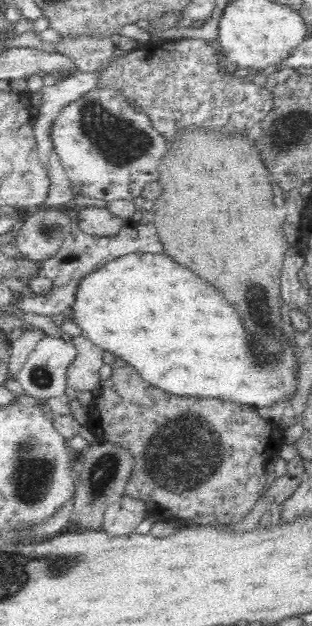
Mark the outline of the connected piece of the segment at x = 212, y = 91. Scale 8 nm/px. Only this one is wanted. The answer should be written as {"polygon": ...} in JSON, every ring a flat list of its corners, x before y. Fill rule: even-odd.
{"polygon":[[61,36,54,44,56,53,67,56,78,71,98,71,100,80,95,88,116,87,132,104,138,104,150,117,152,125,168,138,174,136,178,126,214,127,230,132,247,131,260,122,273,108,273,95,265,86,252,83,251,77,237,78,228,69,214,46,204,40,164,41,163,44,147,44,144,48,129,51,112,60,114,44,108,36]]}

